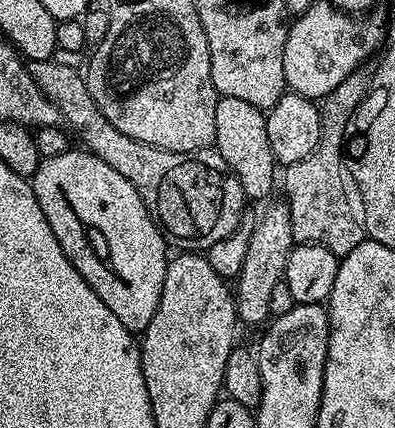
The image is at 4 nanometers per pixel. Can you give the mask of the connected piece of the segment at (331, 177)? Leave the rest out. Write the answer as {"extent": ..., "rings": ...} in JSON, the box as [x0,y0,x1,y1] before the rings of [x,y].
{"extent":[282,67,370,257],"rings":[[[361,67],[346,75],[334,91],[319,98],[320,138],[318,147],[306,159],[293,165],[285,165],[282,169],[282,189],[288,192],[286,204],[290,211],[292,224],[292,240],[296,243],[321,245],[336,254],[345,257],[358,243],[366,239],[363,222],[356,219],[348,205],[348,189],[356,189],[354,175],[348,170],[344,152],[344,136],[346,123],[350,123],[350,115],[364,101],[370,88],[370,73]]]}

